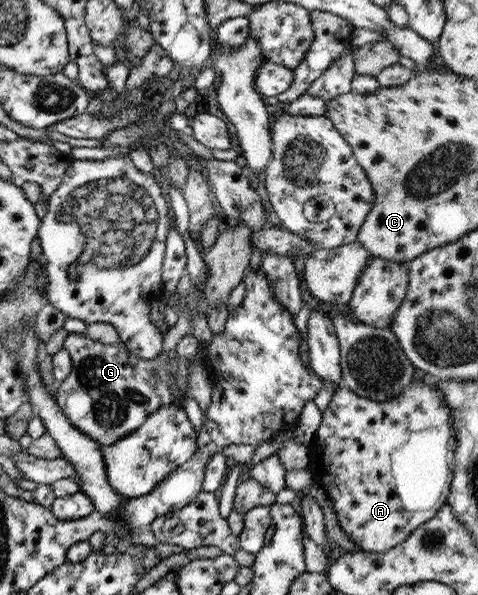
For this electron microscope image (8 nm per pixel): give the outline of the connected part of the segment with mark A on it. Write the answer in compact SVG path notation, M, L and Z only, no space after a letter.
M419 374L385 401L360 397L347 387L337 387L321 414L315 437L308 446L306 470L323 486L341 530L359 551L383 553L404 542L417 526L429 521L449 495L455 450L451 409L439 387Z

